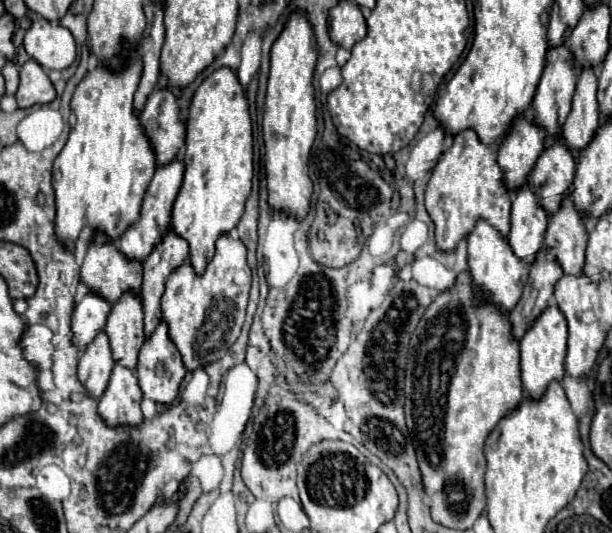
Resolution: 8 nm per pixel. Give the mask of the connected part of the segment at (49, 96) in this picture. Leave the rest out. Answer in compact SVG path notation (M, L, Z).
M26 61L20 67L20 85L16 91L16 101L20 109L28 109L32 105L52 103L56 91L46 75L46 71L36 61Z

